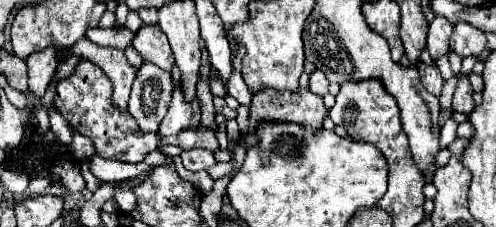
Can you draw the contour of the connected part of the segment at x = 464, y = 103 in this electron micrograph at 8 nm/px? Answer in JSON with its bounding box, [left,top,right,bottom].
[453,74,475,114]

